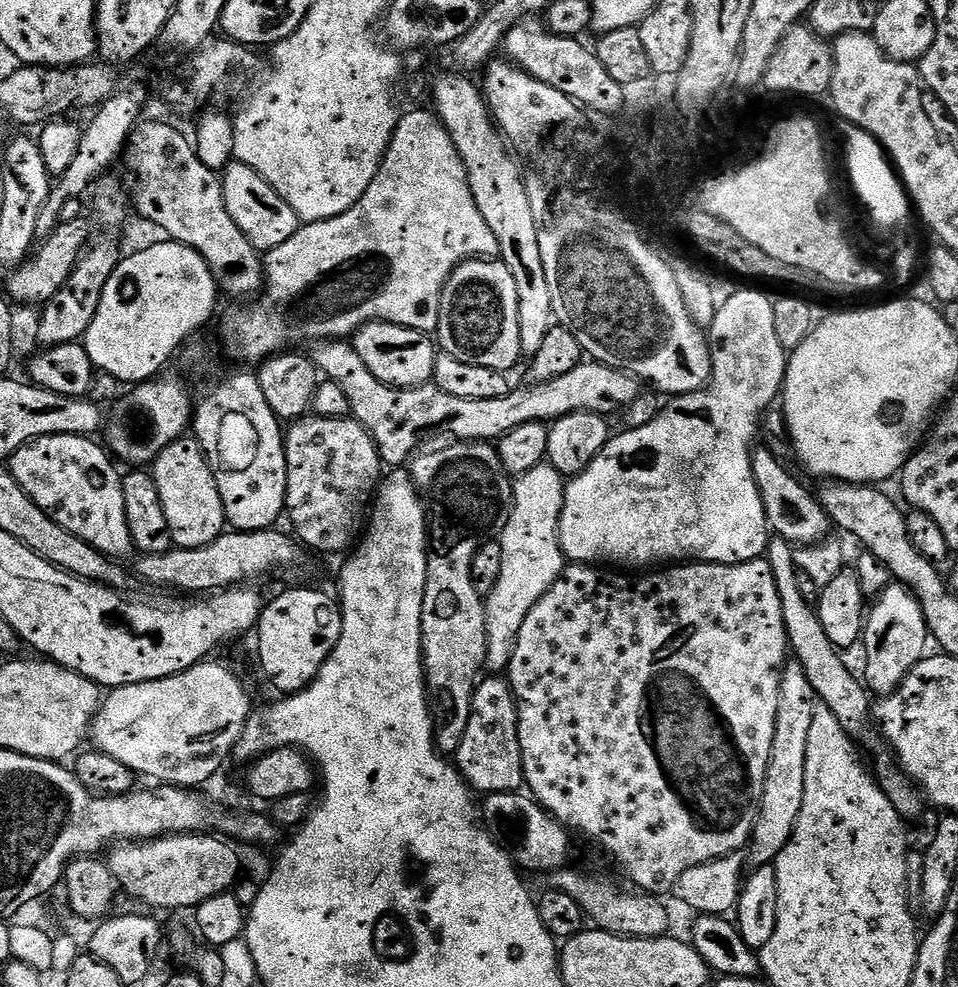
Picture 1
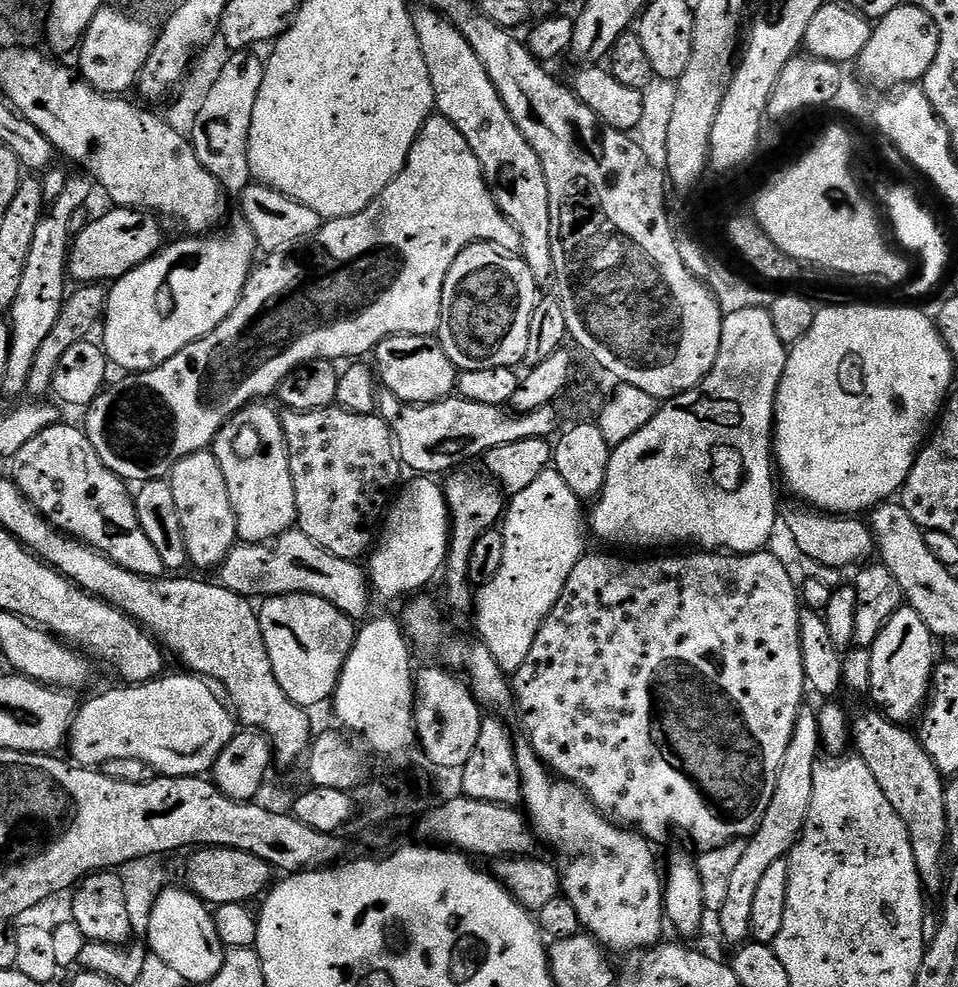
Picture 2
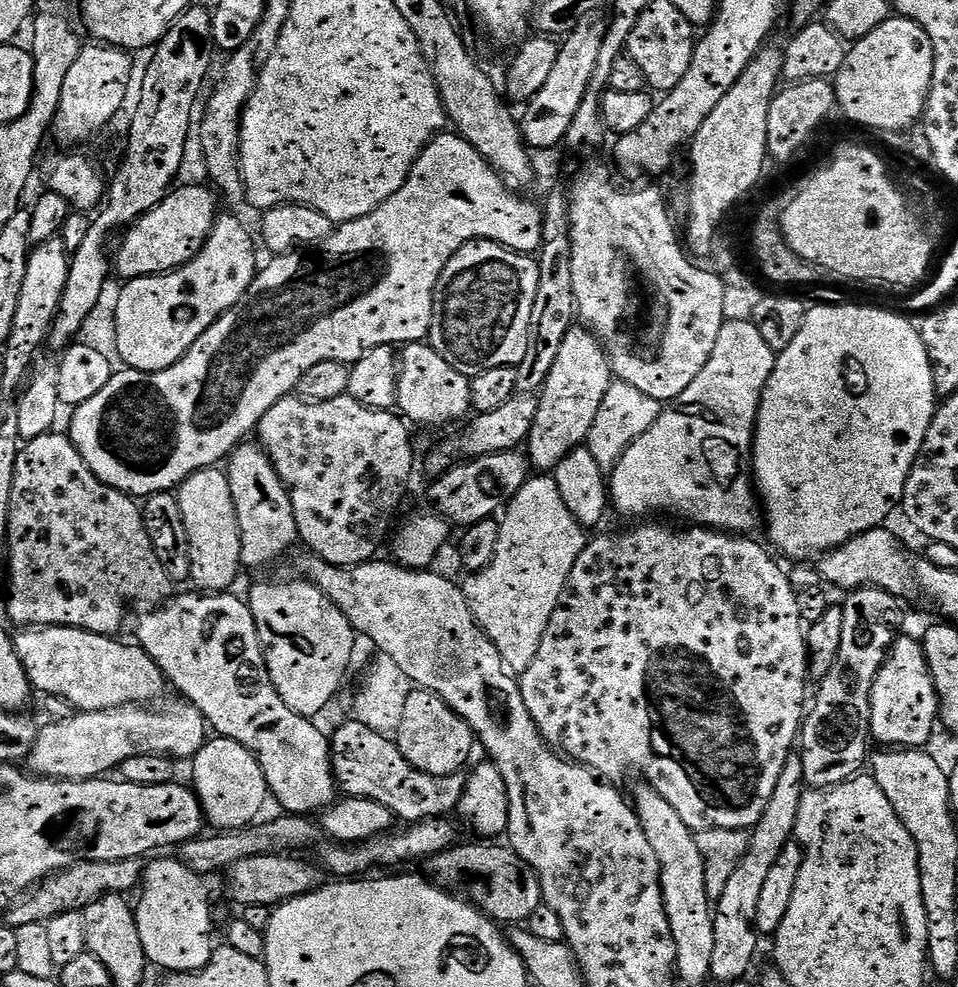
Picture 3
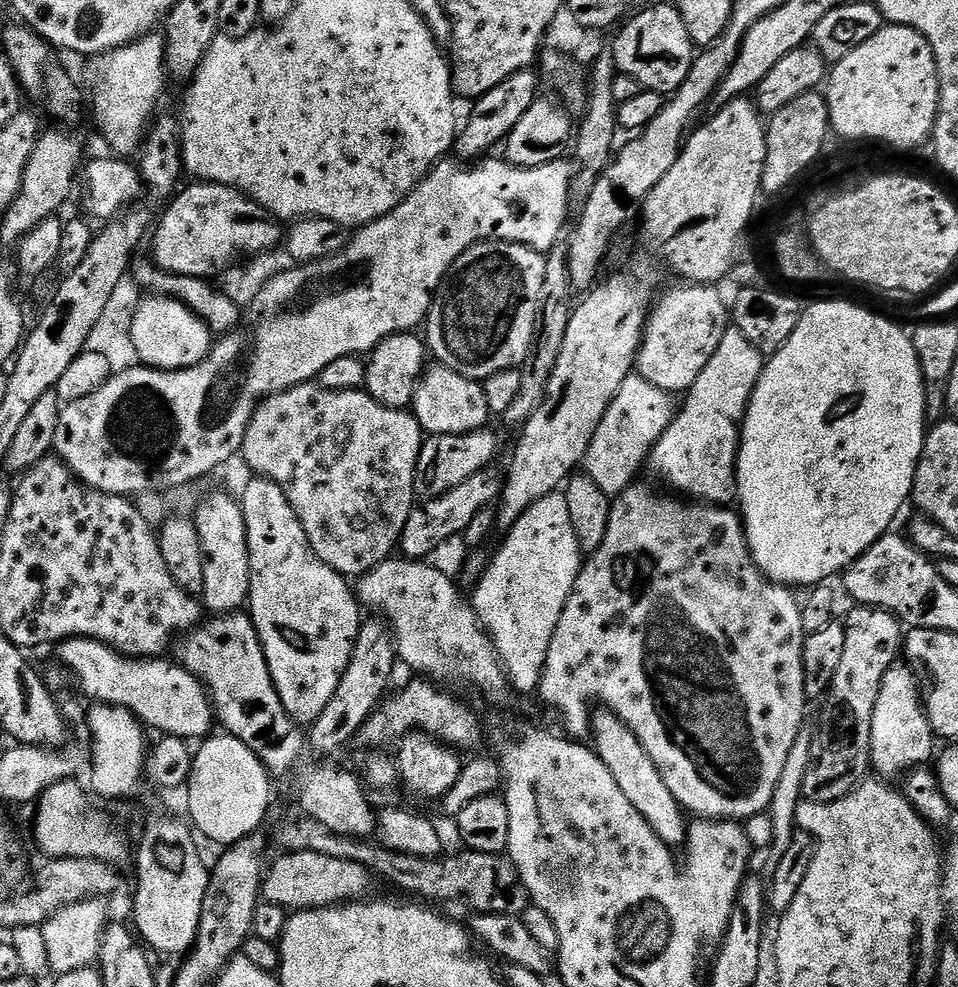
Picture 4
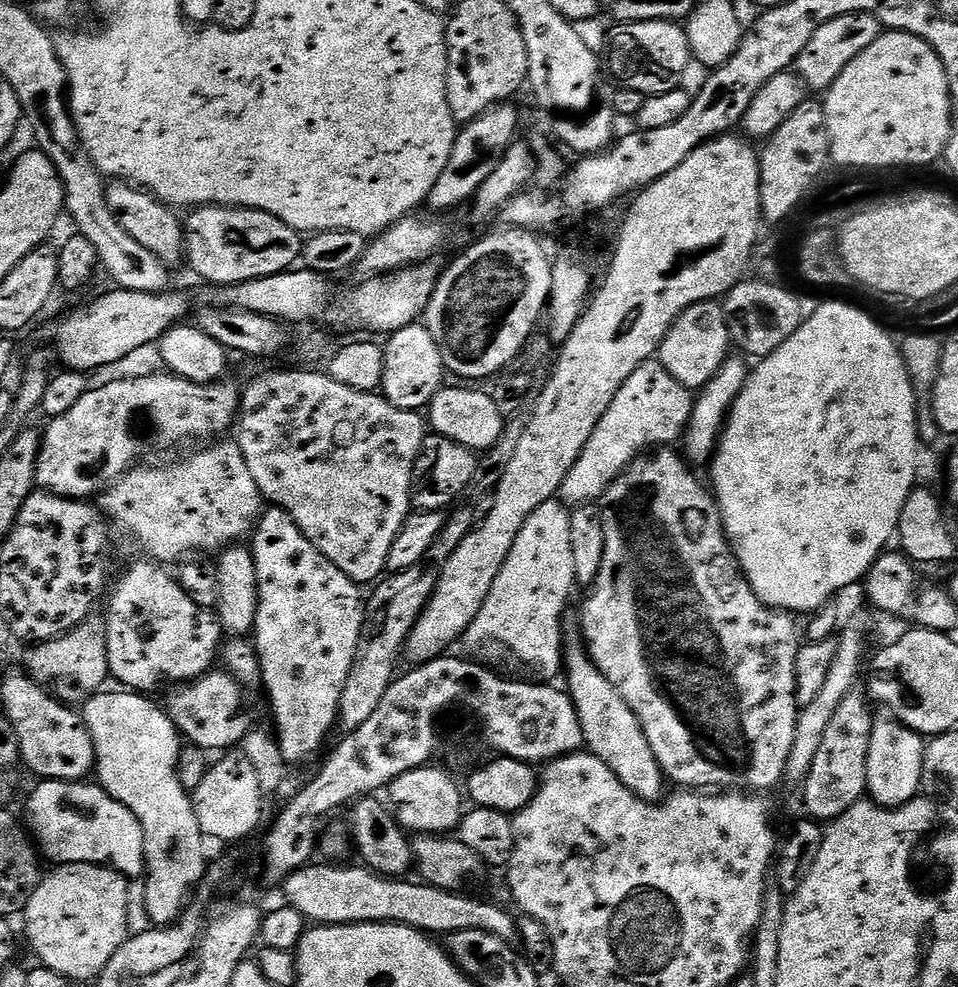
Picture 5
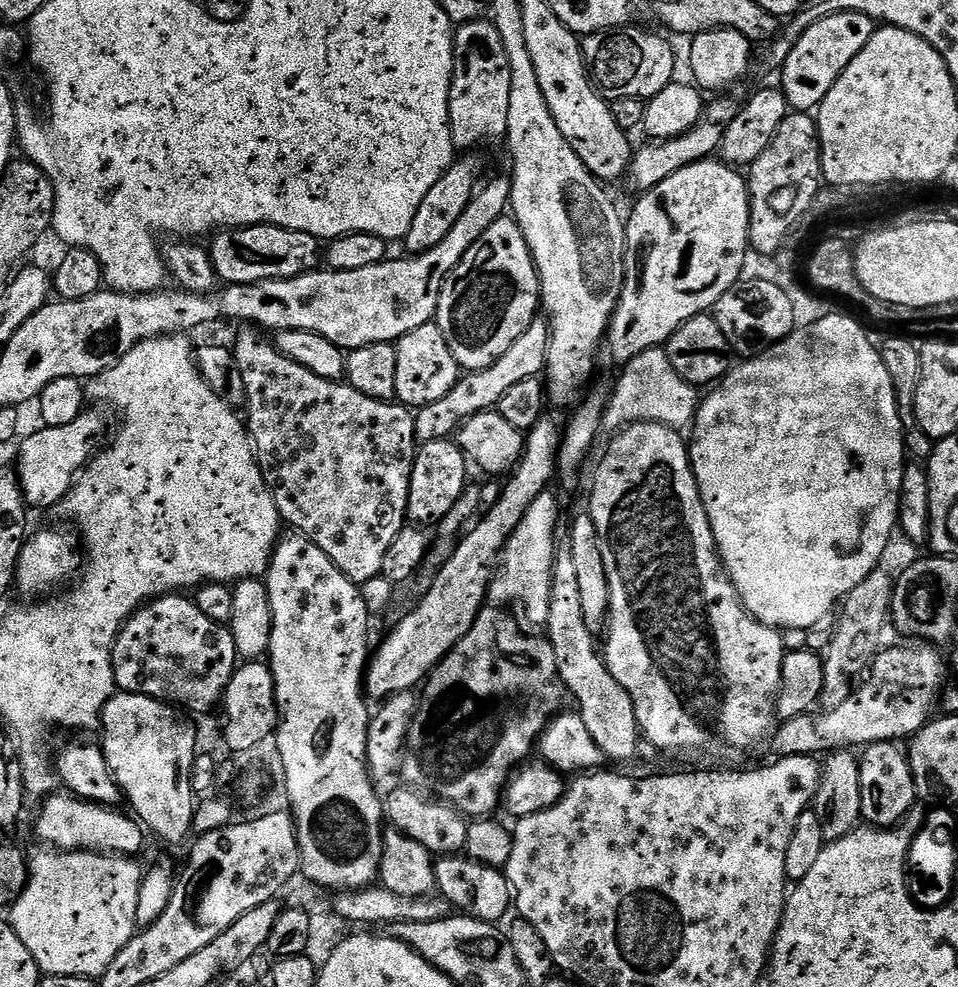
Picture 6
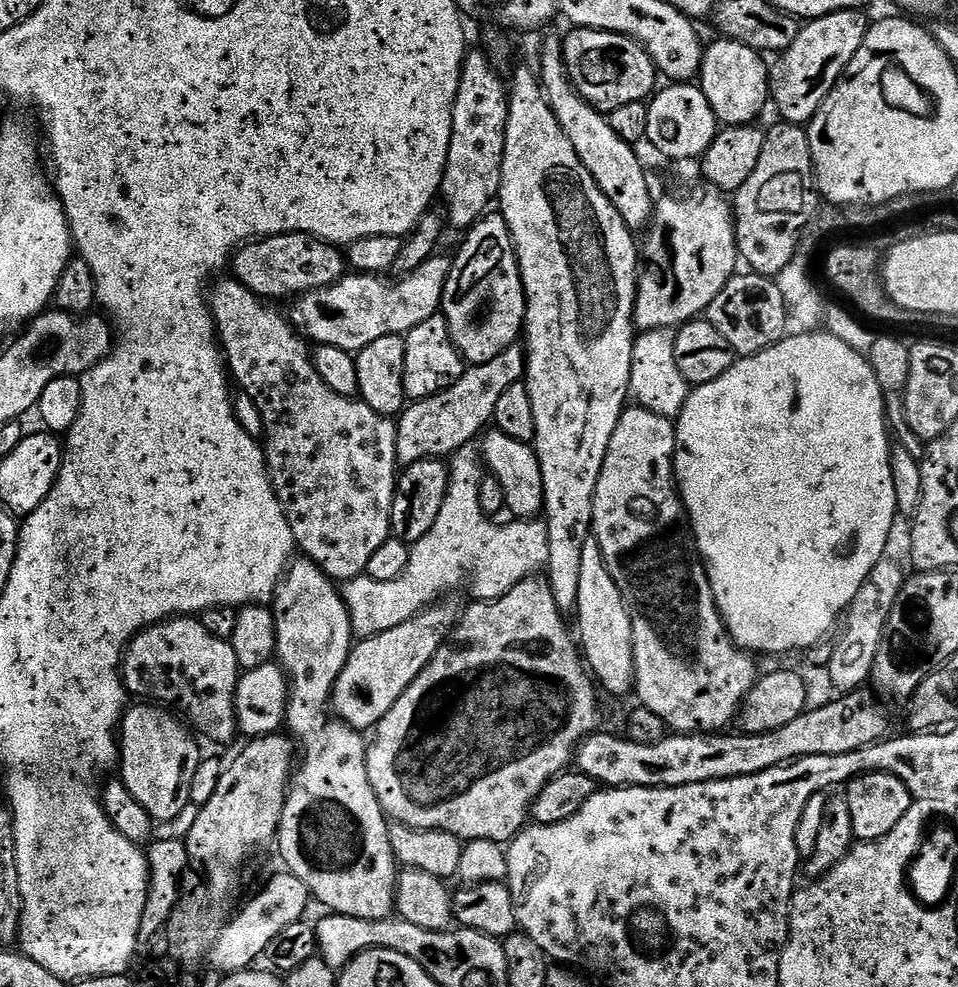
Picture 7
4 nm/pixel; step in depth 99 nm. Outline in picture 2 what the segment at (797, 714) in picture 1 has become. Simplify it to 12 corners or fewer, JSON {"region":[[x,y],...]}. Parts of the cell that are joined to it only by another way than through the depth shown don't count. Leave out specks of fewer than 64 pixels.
{"region":[[800,709],[770,806],[747,837],[718,911],[739,946],[754,893],[804,830],[822,752],[818,712]]}

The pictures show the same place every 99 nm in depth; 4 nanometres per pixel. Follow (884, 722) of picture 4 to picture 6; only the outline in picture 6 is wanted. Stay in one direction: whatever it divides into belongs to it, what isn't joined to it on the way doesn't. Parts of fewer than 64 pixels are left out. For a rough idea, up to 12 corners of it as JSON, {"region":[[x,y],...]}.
{"region":[[899,743],[859,757],[863,823],[891,828],[917,807]]}

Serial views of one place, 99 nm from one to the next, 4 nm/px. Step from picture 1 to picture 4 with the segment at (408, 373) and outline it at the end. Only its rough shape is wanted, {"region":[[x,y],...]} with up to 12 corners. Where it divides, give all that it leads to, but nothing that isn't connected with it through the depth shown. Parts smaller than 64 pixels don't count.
{"region":[[429,367],[410,411],[428,436],[478,432],[481,381]]}

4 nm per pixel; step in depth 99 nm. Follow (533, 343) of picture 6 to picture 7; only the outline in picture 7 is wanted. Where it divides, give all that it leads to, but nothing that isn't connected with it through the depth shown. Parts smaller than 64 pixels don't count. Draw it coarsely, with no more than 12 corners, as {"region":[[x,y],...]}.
{"region":[[525,349],[471,365],[398,417],[397,465],[448,458],[525,379]]}

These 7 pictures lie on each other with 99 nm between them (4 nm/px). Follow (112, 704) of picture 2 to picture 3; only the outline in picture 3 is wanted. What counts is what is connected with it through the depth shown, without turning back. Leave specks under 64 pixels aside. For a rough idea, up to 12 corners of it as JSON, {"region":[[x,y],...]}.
{"region":[[195,705],[77,711],[39,729],[26,764],[94,780],[126,758],[193,758]]}

